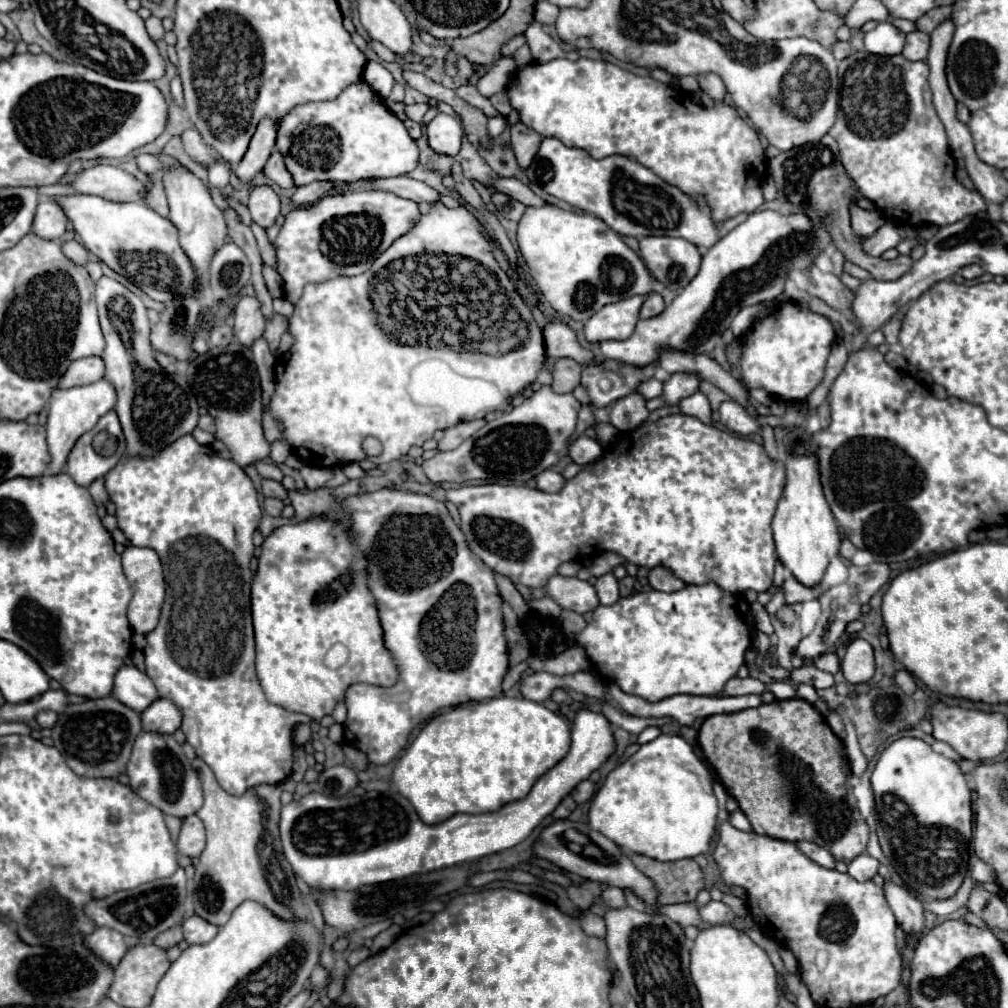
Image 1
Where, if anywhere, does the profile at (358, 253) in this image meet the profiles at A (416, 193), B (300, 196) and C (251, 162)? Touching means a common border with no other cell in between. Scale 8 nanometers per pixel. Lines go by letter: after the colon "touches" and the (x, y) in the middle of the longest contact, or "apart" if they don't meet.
A: touches (394, 194)
B: touches (312, 204)
C: apart

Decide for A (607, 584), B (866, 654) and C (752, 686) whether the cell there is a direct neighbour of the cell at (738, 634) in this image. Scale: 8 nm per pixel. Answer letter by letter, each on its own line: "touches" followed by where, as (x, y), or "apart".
A: touches (611, 604)
B: apart
C: touches (726, 684)

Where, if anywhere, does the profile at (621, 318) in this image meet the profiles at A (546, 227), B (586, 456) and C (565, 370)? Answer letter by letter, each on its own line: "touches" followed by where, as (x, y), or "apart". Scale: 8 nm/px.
A: touches (613, 302)
B: apart
C: apart

